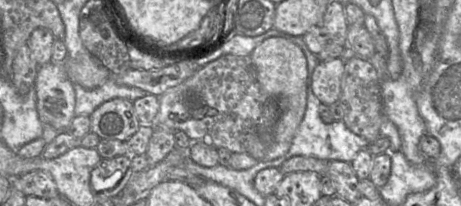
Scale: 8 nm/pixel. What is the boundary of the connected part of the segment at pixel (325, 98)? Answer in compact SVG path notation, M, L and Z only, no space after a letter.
M335 58L319 61L312 73L312 91L323 105L330 105L339 100L341 80L345 61Z

